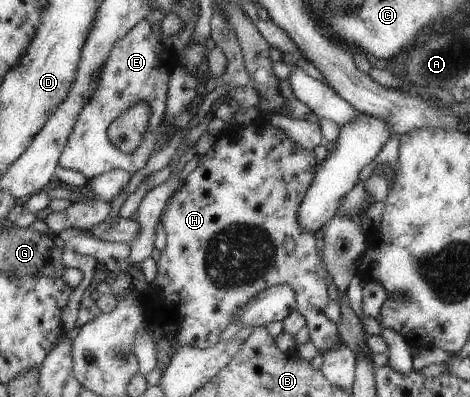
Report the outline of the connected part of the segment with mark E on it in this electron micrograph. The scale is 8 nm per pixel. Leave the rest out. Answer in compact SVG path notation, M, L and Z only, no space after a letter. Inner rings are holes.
M139 20L127 32L127 36L117 40L115 48L111 51L110 58L102 69L96 92L79 116L74 132L71 132L70 140L60 159L61 167L79 171L87 180L116 169L125 170L130 174L141 169L147 162L149 152L152 152L153 142L156 142L155 130L157 130L157 126L160 126L159 122L163 120L163 118L154 117L163 116L163 108L166 108L165 90L168 90L169 70L171 70L169 52L163 50L161 42L151 32L147 20ZM141 102L150 107L153 126L146 127L146 133L141 143L135 148L135 158L129 158L129 154L122 152L110 140L109 128L118 120L119 116L127 113L130 107Z

